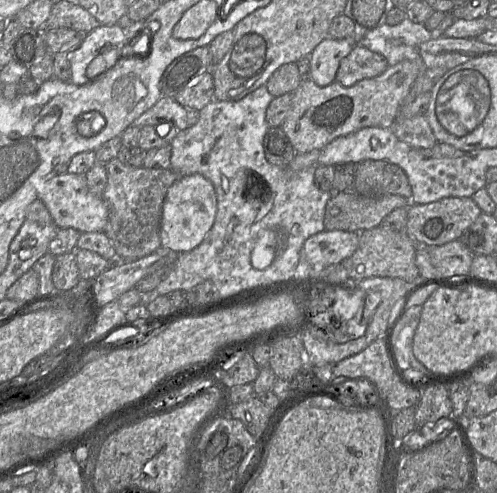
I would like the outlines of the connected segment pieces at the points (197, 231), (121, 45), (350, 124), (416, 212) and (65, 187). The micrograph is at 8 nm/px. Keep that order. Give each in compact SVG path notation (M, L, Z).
M199 173L180 176L168 189L162 206L160 249L185 253L202 243L211 230L217 213L216 191L206 177Z
M120 24L100 25L85 34L79 46L71 52L71 77L70 82L75 85L84 85L90 81L87 77L87 67L89 63L99 54L107 54L116 62L116 59L130 52L128 55L140 56L136 50L128 46L124 28Z
M403 60L382 74L360 80L352 86L332 82L319 86L312 79L301 80L292 92L292 107L281 127L296 153L322 150L334 139L364 127L392 128L414 82L425 67L420 60Z
M445 197L427 204L413 204L408 208L406 233L417 244L440 246L459 239L481 213L472 197Z
M63 173L50 175L39 187L39 197L60 228L73 228L80 233L105 232L109 209L102 195L91 192L83 175Z

